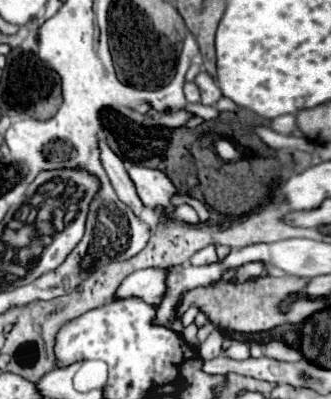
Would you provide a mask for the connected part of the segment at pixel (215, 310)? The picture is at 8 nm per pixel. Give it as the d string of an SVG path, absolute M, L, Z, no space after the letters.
M269 275L249 279L243 285L235 285L231 281L217 281L209 287L199 287L199 289L189 291L177 309L177 317L183 317L183 313L189 309L189 305L195 305L221 331L229 329L229 331L237 331L237 333L261 333L261 331L269 331L269 329L281 325L283 315L279 311L279 303L289 293L303 291L303 287L305 287L305 279L269 277Z

